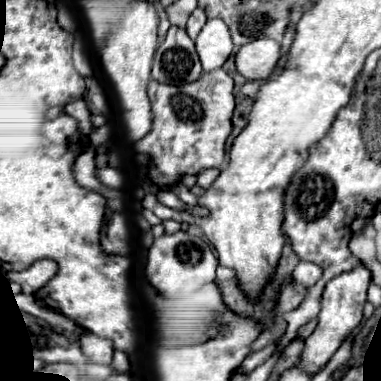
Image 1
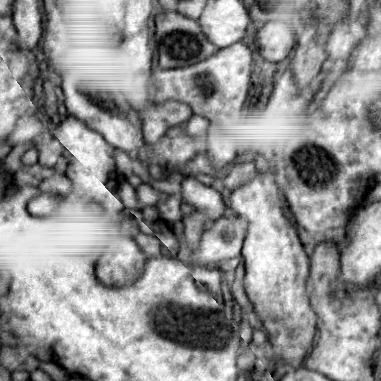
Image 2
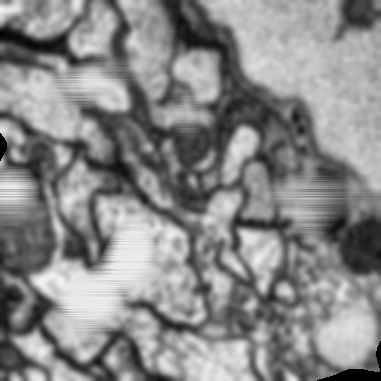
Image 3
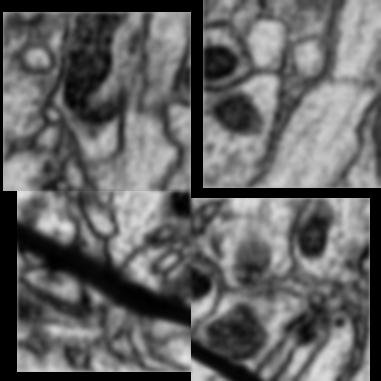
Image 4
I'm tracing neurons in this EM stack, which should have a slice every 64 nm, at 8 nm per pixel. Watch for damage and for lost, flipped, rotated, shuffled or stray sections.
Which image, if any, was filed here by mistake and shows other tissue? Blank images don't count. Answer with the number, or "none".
3

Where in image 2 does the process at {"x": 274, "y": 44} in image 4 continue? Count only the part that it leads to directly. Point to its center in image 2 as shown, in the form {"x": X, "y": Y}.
{"x": 224, "y": 21}

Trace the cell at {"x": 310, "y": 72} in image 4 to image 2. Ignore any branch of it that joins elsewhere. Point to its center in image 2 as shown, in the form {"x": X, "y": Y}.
{"x": 274, "y": 40}

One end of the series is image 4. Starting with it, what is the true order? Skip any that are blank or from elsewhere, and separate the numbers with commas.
4, 1, 2

